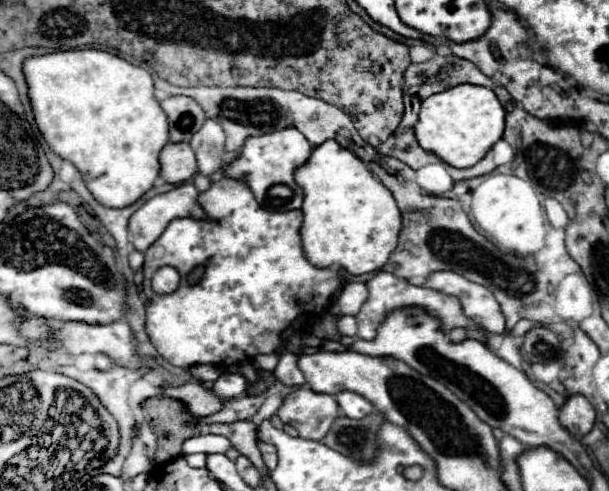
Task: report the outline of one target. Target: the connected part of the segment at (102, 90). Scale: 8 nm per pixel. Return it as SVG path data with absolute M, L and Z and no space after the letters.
M65 50L25 60L23 72L29 84L29 98L39 132L49 148L75 164L87 190L97 202L109 208L131 206L157 180L161 172L159 154L169 142L169 122L153 96L153 78L147 70L103 50Z

